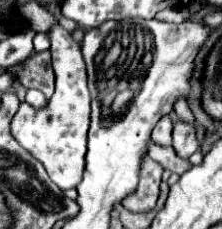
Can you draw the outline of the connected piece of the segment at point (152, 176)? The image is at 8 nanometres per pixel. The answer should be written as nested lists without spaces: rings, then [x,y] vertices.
[[[143,157],[143,165],[139,169],[139,185],[137,185],[135,193],[129,193],[121,201],[121,205],[125,209],[129,209],[131,213],[151,211],[157,203],[161,173],[163,173],[163,167],[159,163],[151,161],[149,157]]]

